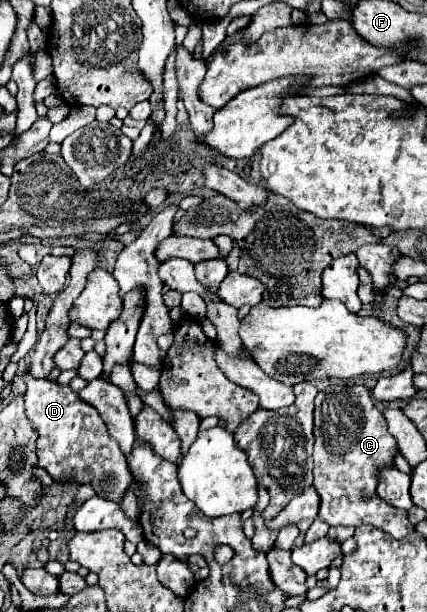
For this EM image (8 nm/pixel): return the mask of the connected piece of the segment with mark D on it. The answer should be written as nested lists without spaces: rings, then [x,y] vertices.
[[[26,375],[24,381],[28,385],[24,395],[26,415],[38,431],[38,465],[58,483],[84,485],[96,481],[96,485],[92,485],[96,495],[120,505],[126,487],[132,483],[132,473],[118,443],[110,439],[108,427],[98,411],[80,401],[68,385],[58,385],[48,379],[32,379],[30,375]]]

